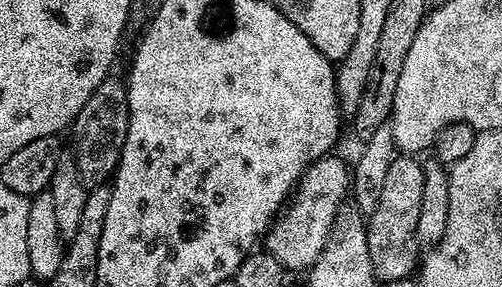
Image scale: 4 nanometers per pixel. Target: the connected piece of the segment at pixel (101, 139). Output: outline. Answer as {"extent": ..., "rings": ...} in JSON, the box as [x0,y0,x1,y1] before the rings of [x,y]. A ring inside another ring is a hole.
{"extent":[71,75,128,189],"rings":[[[117,75],[104,78],[78,111],[71,129],[72,132],[75,131],[75,137],[79,141],[73,152],[73,158],[78,165],[78,175],[89,189],[104,186],[114,176],[114,171],[119,166],[120,153],[123,152],[128,133],[126,82],[120,76],[117,78]]]}

